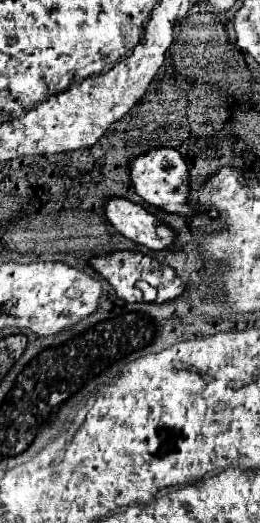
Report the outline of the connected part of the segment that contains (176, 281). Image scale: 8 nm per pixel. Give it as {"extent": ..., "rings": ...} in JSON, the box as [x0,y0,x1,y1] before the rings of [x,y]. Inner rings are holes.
{"extent":[91,251,185,303],"rings":[[[119,251],[119,253],[105,255],[105,257],[95,257],[95,259],[91,259],[91,267],[93,267],[101,277],[105,277],[105,279],[113,285],[115,293],[117,293],[121,299],[125,299],[125,301],[129,301],[129,303],[143,303],[143,293],[135,287],[137,281],[147,281],[151,287],[155,287],[155,289],[159,291],[159,303],[169,303],[169,301],[181,297],[183,291],[185,291],[185,285],[183,285],[183,281],[177,277],[177,273],[175,273],[173,267],[163,265],[163,263],[159,263],[157,259],[153,259],[153,257],[149,257],[149,255],[143,255],[143,253]]]}

